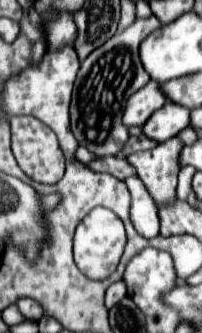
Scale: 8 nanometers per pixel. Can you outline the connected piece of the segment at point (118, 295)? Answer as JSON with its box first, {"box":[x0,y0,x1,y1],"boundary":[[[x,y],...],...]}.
{"box":[105,282,127,308],"boundary":[[[115,282],[115,284],[111,284],[111,286],[107,288],[107,294],[105,294],[105,306],[107,306],[107,308],[117,306],[125,296],[127,296],[125,284],[123,284],[123,282]]]}

